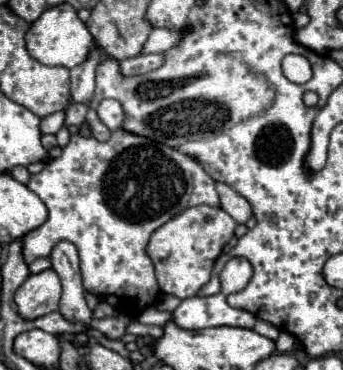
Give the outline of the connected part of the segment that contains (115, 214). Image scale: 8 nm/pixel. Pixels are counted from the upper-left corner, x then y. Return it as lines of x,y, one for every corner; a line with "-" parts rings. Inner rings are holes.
109,101
109,127
111,127
111,139
107,143
97,141
95,137
83,137
81,133
71,135
71,141
63,149
61,157
53,159
51,163
45,165
45,169
37,175
31,175
27,187
41,197
41,201
49,209
49,217
43,225
37,229
29,231
23,237
23,257
27,263
31,263
37,257
49,257
51,245
55,245
61,239
67,239
75,243
79,257
81,257
81,275
83,275
83,287
97,297
105,297
109,305
113,305
117,311
135,317
139,311
145,307
153,305
159,287
157,279
153,273
153,263
145,255
145,245
149,241
149,235
167,223
173,215
181,213
183,209
197,205
197,203
207,203
219,207
219,195
215,189
205,181
199,179
209,179
203,175
193,175
193,173
205,173
205,169
189,155
171,149
167,145
155,145
147,137
139,137
135,133
129,133
123,129
123,107
119,101
-
201,183
201,195
199,201
195,199
195,185

